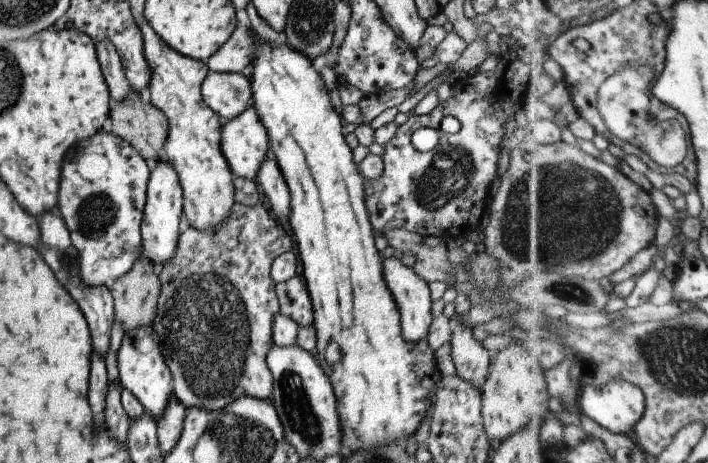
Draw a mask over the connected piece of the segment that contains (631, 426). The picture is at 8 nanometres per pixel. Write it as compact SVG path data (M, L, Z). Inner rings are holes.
M616 379L614 382L607 382L602 388L592 383L583 387L580 402L584 412L597 420L598 424L602 424L614 433L630 435L634 433L640 420L646 416L648 398L644 389L634 384L633 381Z

